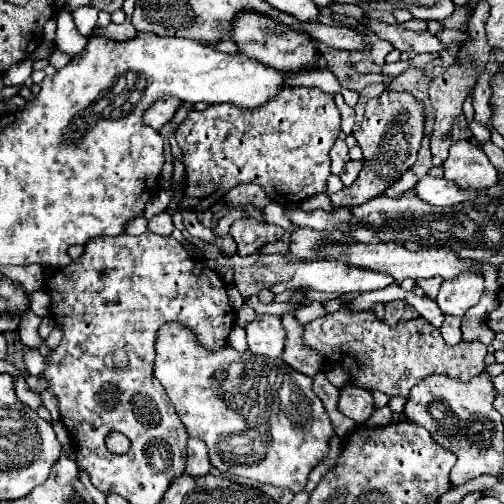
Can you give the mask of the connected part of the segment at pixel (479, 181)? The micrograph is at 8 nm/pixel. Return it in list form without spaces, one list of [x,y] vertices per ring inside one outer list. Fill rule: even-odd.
[[[462,139],[450,147],[450,155],[444,161],[444,179],[456,181],[460,187],[488,189],[496,183],[498,173],[478,145]]]

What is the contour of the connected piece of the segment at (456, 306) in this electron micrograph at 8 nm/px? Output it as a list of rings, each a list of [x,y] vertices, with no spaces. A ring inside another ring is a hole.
[[[464,273],[452,281],[444,281],[438,291],[438,305],[444,315],[464,315],[474,307],[484,291],[484,279],[472,273]]]

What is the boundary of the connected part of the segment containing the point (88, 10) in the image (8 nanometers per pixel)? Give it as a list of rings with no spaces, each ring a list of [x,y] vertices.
[[[90,5],[86,7],[80,7],[76,11],[72,11],[72,17],[74,17],[74,23],[78,27],[78,31],[84,35],[84,37],[90,37],[90,31],[96,27],[96,19],[98,19],[98,11]]]

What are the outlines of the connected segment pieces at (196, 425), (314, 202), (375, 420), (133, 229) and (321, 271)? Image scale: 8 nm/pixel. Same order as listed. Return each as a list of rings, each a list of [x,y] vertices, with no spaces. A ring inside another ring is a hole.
[[[166,323],[158,331],[154,375],[166,387],[166,393],[186,425],[188,435],[198,437],[208,445],[210,461],[222,473],[300,493],[312,467],[328,453],[328,443],[334,437],[334,425],[324,409],[324,403],[312,391],[312,379],[288,369],[280,357],[266,359],[252,355],[250,351],[238,353],[232,347],[210,353],[196,343],[196,337],[188,331],[188,327]]]
[[[320,193],[320,195],[316,195],[316,197],[304,199],[304,201],[300,203],[300,207],[306,209],[306,211],[312,211],[312,209],[330,209],[330,199],[328,199],[324,193]]]
[[[382,407],[382,409],[376,409],[364,425],[368,425],[368,427],[378,427],[378,425],[384,427],[384,425],[388,425],[390,421],[392,421],[392,411],[390,411],[390,407]]]
[[[136,217],[136,219],[132,219],[132,221],[126,225],[126,233],[130,233],[130,235],[140,235],[140,233],[146,231],[146,225],[148,225],[146,217]]]
[[[300,261],[298,267],[294,269],[292,279],[287,282],[276,284],[270,288],[275,294],[283,293],[286,290],[312,289],[312,291],[322,291],[322,293],[350,293],[350,291],[374,291],[390,285],[394,279],[384,273],[376,273],[370,269],[360,269],[348,263],[338,263],[338,261]]]

